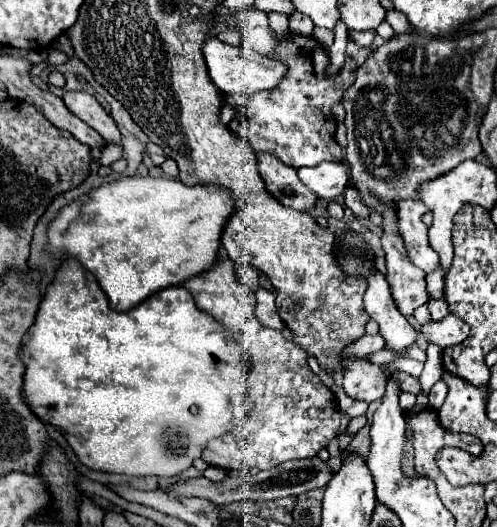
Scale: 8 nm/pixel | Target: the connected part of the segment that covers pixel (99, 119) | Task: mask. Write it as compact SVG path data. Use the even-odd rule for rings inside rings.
M67 92L63 96L63 102L77 118L81 118L93 130L97 130L105 138L105 142L121 144L121 134L119 134L115 120L103 110L103 106L91 94L87 94L87 92Z

